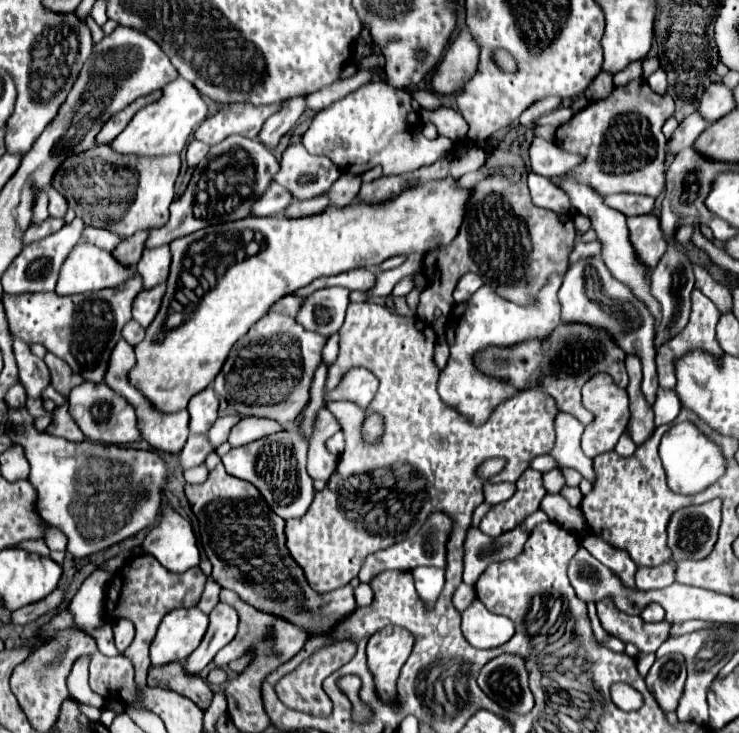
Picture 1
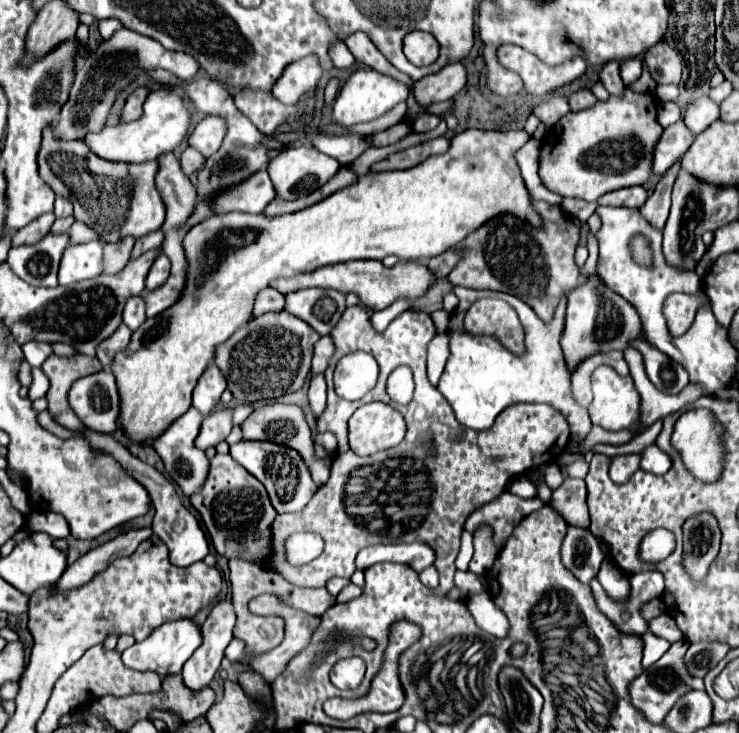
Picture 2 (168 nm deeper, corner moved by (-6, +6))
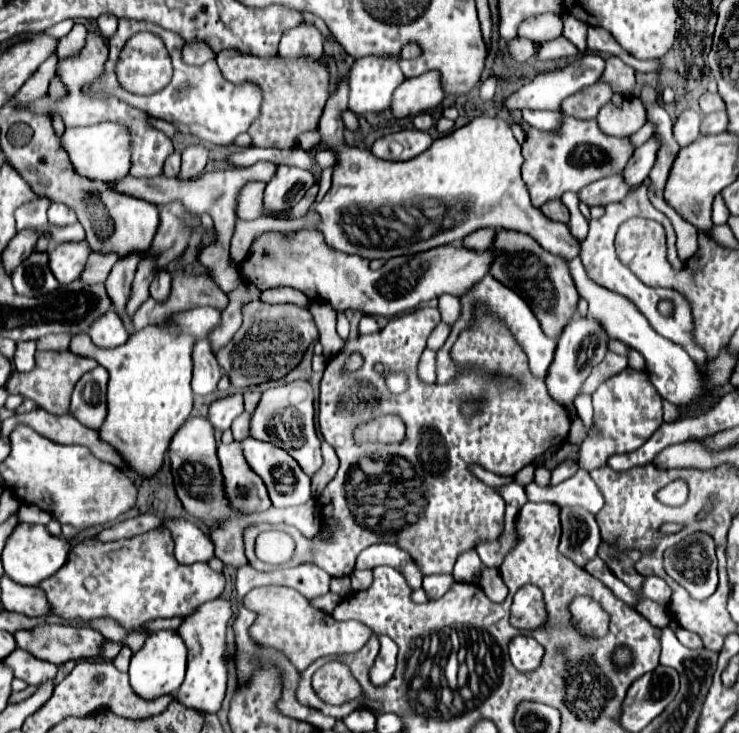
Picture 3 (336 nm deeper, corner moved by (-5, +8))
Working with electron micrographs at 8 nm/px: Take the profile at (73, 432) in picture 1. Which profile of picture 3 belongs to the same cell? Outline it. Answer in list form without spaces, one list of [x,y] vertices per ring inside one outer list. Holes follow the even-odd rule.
[[[41,350],[35,354],[35,368],[27,374],[21,372],[13,372],[11,378],[5,384],[5,390],[9,390],[9,394],[19,394],[23,398],[33,400],[39,408],[51,412],[51,414],[67,414],[69,412],[69,398],[73,392],[73,386],[77,384],[77,380],[93,370],[97,366],[97,362],[93,358],[81,358],[75,356],[73,352],[51,352],[51,350]]]

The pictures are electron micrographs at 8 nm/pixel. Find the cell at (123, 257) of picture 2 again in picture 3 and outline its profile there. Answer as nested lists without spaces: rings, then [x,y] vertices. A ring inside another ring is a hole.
[[[91,252],[89,260],[85,264],[85,270],[81,272],[79,280],[85,284],[101,284],[107,280],[111,266],[117,262],[115,254],[99,254],[99,252]]]

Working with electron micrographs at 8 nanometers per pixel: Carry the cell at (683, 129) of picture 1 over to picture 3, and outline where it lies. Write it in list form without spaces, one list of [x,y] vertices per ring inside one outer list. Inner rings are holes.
[[[651,138],[647,140],[641,148],[637,148],[629,160],[629,164],[623,170],[623,180],[627,186],[639,186],[651,172],[653,162],[655,162],[655,154],[657,154],[659,144]]]

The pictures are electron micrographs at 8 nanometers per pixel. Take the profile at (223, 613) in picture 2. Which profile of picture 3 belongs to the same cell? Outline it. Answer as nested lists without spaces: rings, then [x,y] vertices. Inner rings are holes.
[[[215,598],[199,606],[193,614],[185,616],[177,634],[187,646],[187,676],[175,694],[175,700],[185,708],[197,710],[199,714],[217,714],[225,698],[227,688],[227,668],[223,662],[223,652],[227,646],[227,622],[231,620],[231,602],[225,598]]]

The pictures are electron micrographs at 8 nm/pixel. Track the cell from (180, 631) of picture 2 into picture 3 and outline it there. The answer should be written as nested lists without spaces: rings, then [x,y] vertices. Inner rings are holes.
[[[159,630],[149,634],[145,646],[133,654],[131,668],[129,668],[129,680],[135,694],[139,694],[143,700],[155,700],[163,694],[175,694],[179,690],[183,678],[185,678],[185,664],[187,664],[187,648],[183,646],[183,640],[175,630]]]

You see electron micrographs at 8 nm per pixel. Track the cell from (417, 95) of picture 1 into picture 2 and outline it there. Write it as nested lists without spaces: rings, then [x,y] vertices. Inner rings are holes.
[[[354,32],[354,34],[350,34],[344,42],[346,42],[346,46],[350,48],[350,52],[354,54],[354,58],[356,58],[360,64],[366,64],[366,66],[374,68],[376,72],[382,72],[382,74],[386,74],[386,76],[390,76],[390,78],[396,78],[398,82],[402,80],[408,88],[412,88],[414,82],[412,82],[406,74],[402,74],[400,70],[392,68],[392,64],[384,58],[384,54],[374,46],[374,42],[372,42],[364,32]]]

